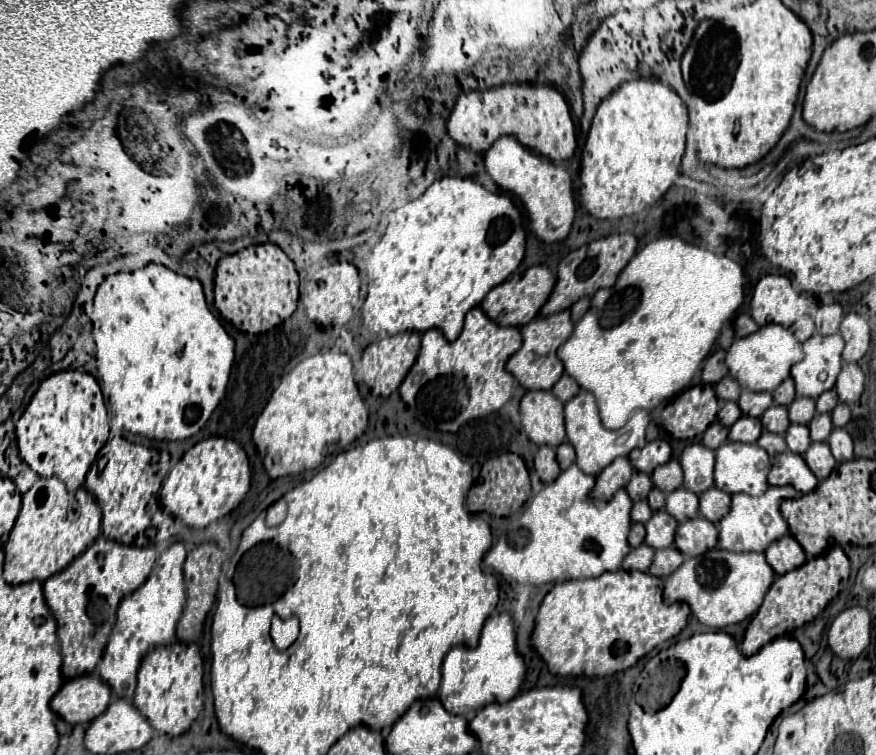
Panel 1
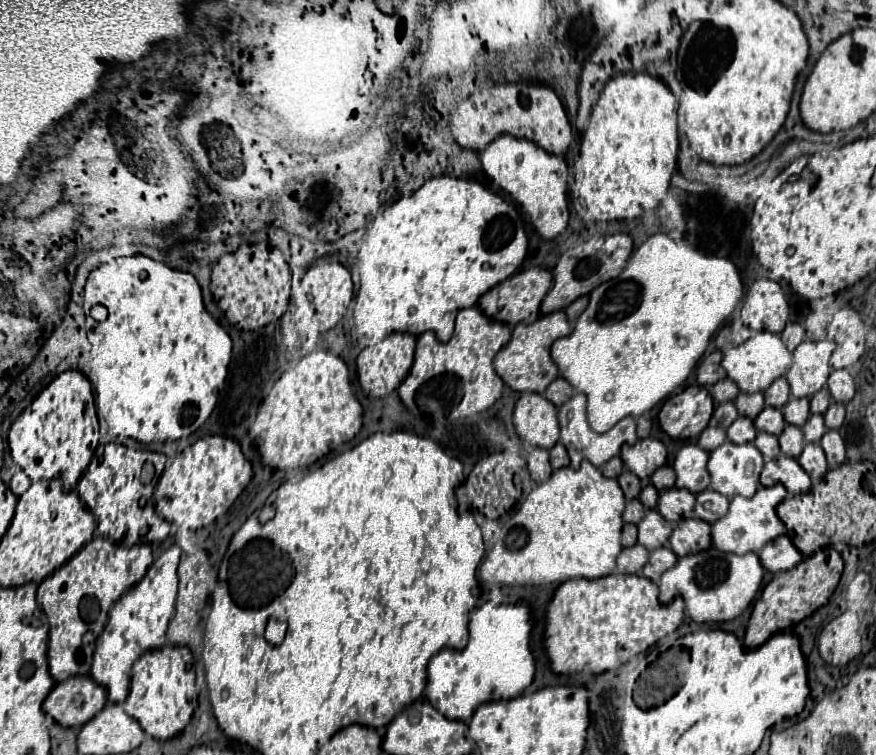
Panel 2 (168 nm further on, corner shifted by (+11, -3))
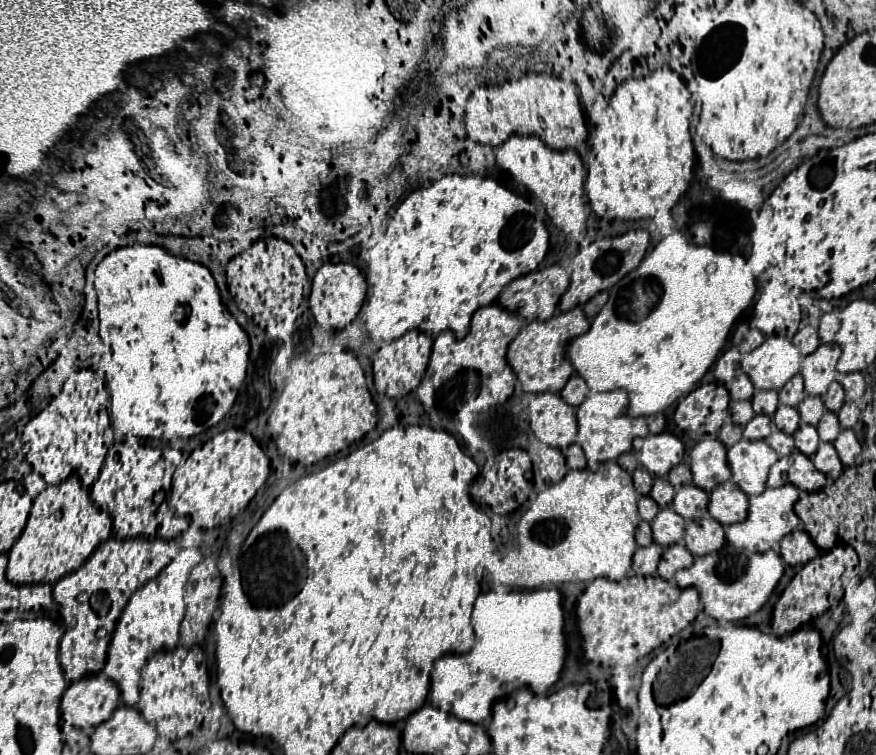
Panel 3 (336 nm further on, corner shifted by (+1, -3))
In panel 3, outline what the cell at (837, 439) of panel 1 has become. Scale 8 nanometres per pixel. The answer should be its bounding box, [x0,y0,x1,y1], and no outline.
[834,430,860,466]

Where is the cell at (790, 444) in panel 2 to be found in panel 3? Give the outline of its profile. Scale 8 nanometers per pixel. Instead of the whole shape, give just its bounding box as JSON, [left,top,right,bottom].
[794,424,818,456]

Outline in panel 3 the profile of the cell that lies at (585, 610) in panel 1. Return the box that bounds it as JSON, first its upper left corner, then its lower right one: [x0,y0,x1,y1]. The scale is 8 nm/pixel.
[578,576,684,666]

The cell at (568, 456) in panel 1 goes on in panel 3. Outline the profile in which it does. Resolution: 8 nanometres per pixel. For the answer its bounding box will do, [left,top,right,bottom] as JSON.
[564,442,586,468]

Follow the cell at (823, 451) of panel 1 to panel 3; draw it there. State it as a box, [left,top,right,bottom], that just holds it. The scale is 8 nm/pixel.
[812,444,842,478]

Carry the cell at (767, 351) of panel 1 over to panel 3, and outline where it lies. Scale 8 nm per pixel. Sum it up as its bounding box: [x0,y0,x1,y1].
[740,336,802,390]

